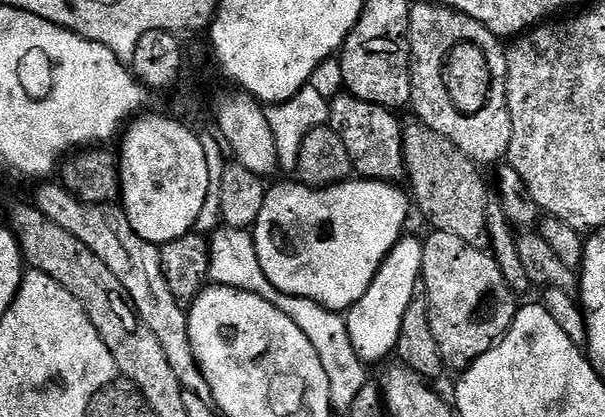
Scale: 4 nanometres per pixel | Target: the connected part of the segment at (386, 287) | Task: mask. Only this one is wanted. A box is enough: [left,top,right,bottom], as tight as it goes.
[345,236,424,366]

